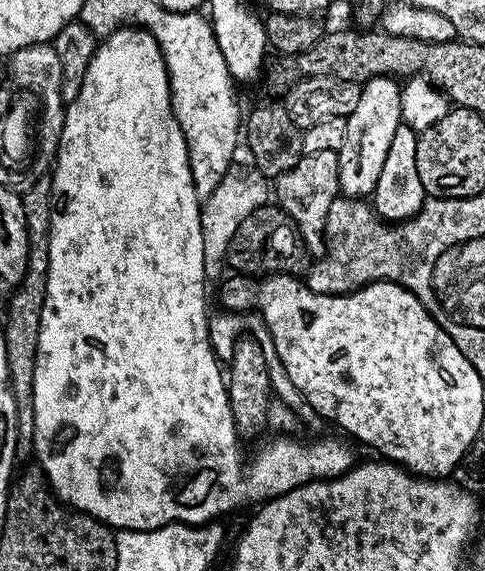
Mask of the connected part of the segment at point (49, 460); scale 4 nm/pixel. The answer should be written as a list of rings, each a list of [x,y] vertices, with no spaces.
[[[119,28],[116,32],[103,37],[97,43],[96,53],[90,58],[90,66],[86,66],[86,78],[82,78],[82,86],[78,90],[78,98],[67,101],[64,110],[64,125],[62,126],[62,138],[56,151],[56,163],[50,172],[52,181],[52,210],[50,218],[50,262],[48,263],[48,281],[46,282],[46,298],[40,315],[40,333],[38,334],[38,350],[36,351],[36,365],[34,366],[34,438],[32,447],[34,449],[34,460],[44,472],[48,480],[48,487],[56,493],[59,499],[63,500],[70,508],[78,512],[85,512],[87,516],[94,516],[97,520],[107,524],[113,530],[131,530],[133,532],[146,532],[150,528],[161,528],[167,524],[183,522],[186,524],[206,524],[215,521],[215,516],[224,516],[243,504],[259,506],[270,500],[277,500],[282,494],[294,490],[303,484],[311,484],[313,480],[334,480],[344,475],[353,467],[352,452],[340,440],[316,440],[312,445],[299,444],[296,438],[272,438],[269,444],[264,444],[252,456],[252,461],[244,468],[244,456],[240,453],[242,437],[236,431],[236,423],[232,417],[232,411],[228,405],[228,386],[225,373],[222,371],[221,361],[212,350],[212,344],[208,341],[208,326],[210,323],[210,311],[208,312],[208,292],[204,289],[206,277],[204,275],[204,239],[202,238],[202,222],[200,221],[200,210],[202,202],[194,190],[194,178],[190,170],[190,158],[186,138],[176,121],[176,115],[172,113],[172,95],[168,85],[168,71],[162,50],[158,42],[144,28]]]

